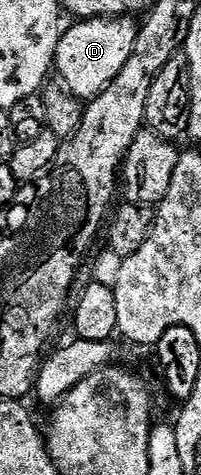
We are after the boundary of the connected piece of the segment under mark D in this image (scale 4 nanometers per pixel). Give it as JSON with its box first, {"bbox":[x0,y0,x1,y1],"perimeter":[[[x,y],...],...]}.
{"bbox":[54,17,139,101],"perimeter":[[[116,17],[114,19],[84,19],[75,21],[64,30],[59,38],[55,54],[54,70],[59,71],[62,86],[70,91],[80,101],[90,101],[95,98],[111,82],[121,69],[125,69],[125,61],[133,53],[133,45],[139,36],[139,27],[131,17]]]}

